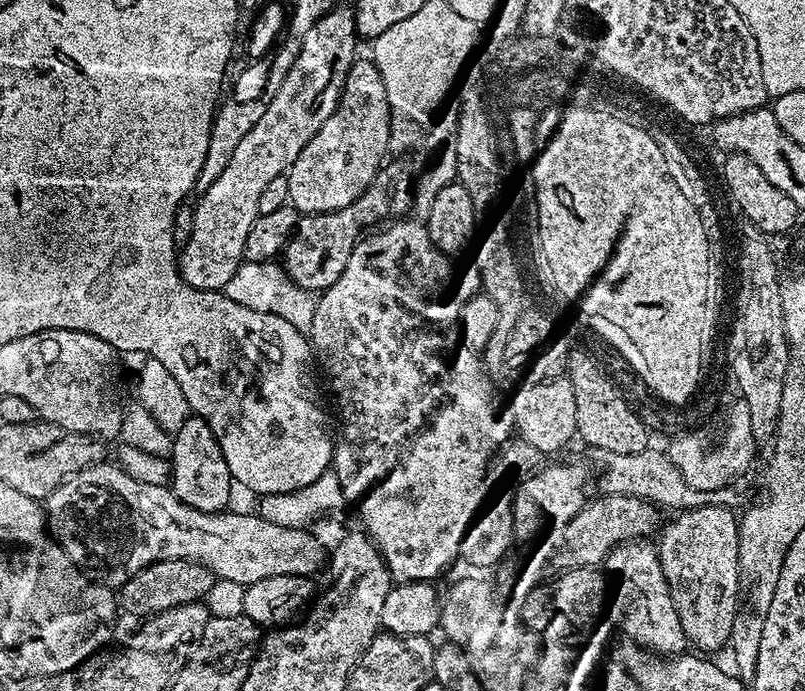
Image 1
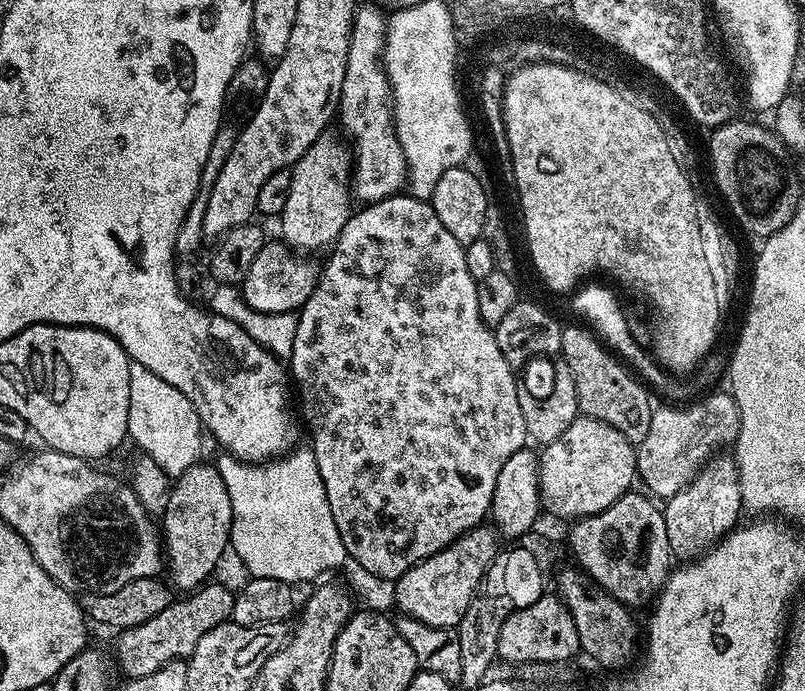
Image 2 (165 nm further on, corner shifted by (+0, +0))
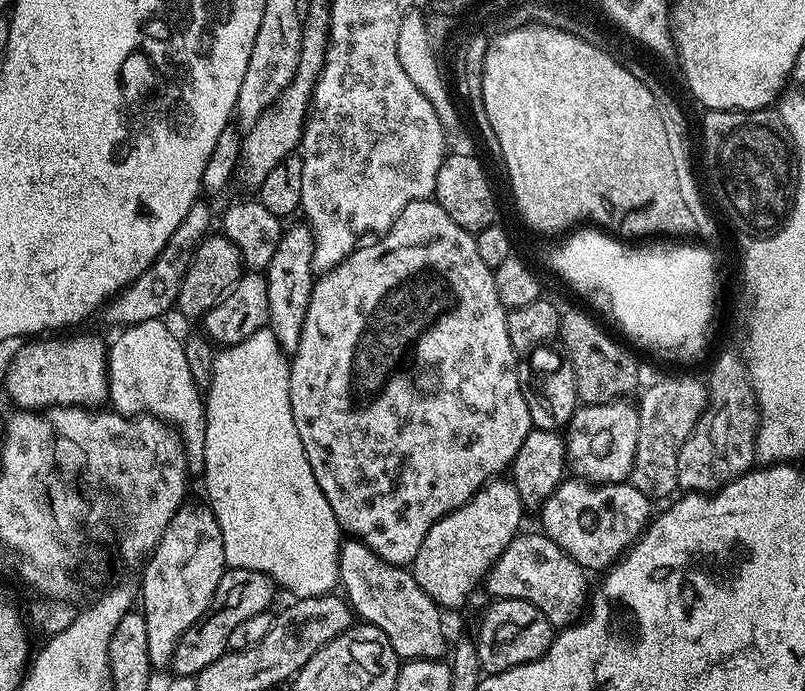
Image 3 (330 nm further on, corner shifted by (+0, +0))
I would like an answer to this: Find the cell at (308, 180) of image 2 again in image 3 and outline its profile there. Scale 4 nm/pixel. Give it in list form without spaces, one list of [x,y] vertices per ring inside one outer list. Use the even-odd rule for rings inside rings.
[[[299,222],[292,229],[285,231],[280,238],[280,245],[274,254],[274,258],[268,261],[266,269],[266,279],[268,282],[269,296],[269,314],[270,328],[280,328],[280,337],[276,340],[281,342],[284,340],[284,332],[288,332],[288,340],[300,340],[296,336],[296,328],[302,330],[302,326],[306,322],[306,310],[308,303],[312,297],[312,285],[314,283],[314,269],[312,259],[314,258],[314,238],[312,237],[312,229],[307,223]]]

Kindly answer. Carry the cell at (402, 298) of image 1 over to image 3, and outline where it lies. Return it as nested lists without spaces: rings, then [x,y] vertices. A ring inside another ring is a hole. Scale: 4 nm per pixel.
[[[429,198],[410,202],[392,228],[368,243],[357,247],[338,267],[321,275],[312,285],[306,322],[290,360],[290,406],[310,470],[314,470],[314,478],[322,494],[326,494],[326,502],[330,502],[330,510],[334,510],[334,518],[341,529],[349,537],[362,541],[370,550],[374,550],[378,558],[391,564],[408,566],[418,554],[426,534],[430,534],[430,526],[460,508],[489,480],[499,477],[503,473],[500,471],[503,468],[505,471],[511,465],[533,426],[524,391],[520,388],[521,373],[516,372],[518,354],[510,342],[509,309],[504,308],[502,298],[498,298],[494,270],[482,262],[475,235],[458,226],[458,222],[454,222],[454,218],[450,218],[450,214],[446,214],[435,199]]]

